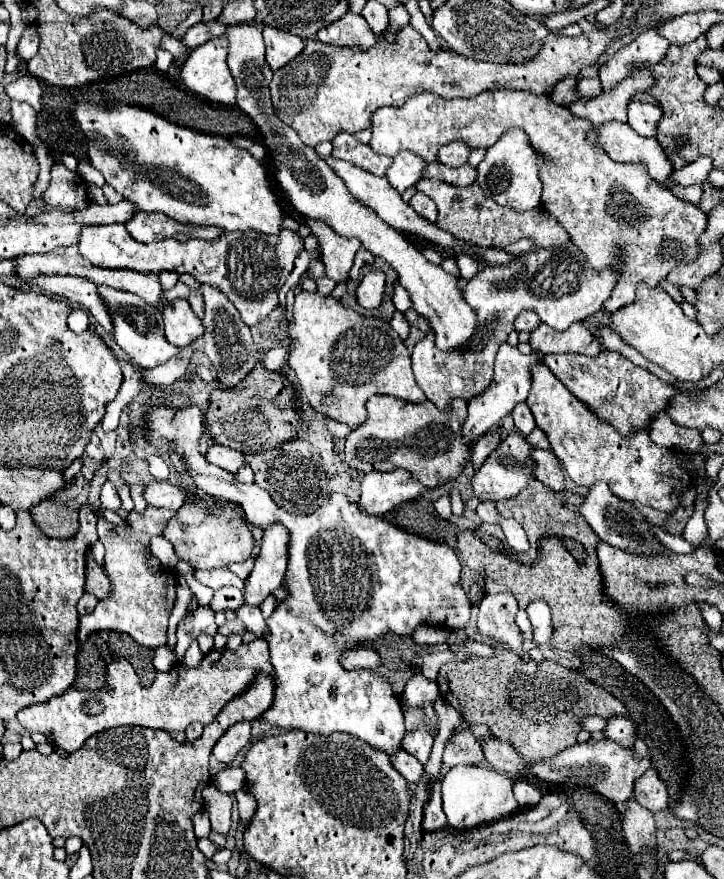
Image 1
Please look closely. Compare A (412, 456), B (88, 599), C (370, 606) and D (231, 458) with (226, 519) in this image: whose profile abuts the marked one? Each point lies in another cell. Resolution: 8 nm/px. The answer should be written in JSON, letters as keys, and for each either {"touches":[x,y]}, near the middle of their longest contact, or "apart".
{"A":"apart","B":"apart","C":{"touches":[186,466]},"D":"apart"}

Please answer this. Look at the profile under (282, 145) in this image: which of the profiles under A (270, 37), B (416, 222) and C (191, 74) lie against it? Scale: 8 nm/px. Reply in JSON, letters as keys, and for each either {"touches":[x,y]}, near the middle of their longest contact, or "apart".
{"A":{"touches":[265,51]},"B":{"touches":[360,200]},"C":{"touches":[230,69]}}

